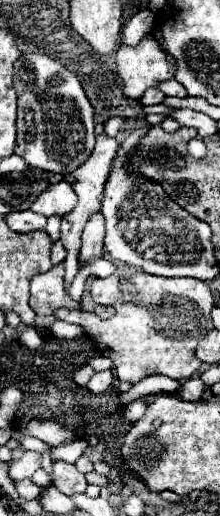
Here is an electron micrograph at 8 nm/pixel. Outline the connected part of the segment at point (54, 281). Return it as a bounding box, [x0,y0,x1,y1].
[29,262,80,316]

